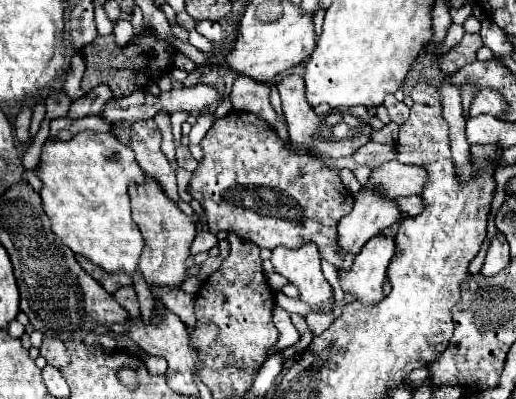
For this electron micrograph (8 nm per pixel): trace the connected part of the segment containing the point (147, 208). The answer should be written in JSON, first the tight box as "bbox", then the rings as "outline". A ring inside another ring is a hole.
{"bbox":[130,174,196,286],"outline":[[[146,174],[144,184],[130,184],[132,218],[138,224],[144,238],[144,252],[140,258],[140,272],[150,286],[180,286],[186,274],[186,260],[190,256],[190,244],[196,236],[194,222],[170,200],[154,178]]]}

